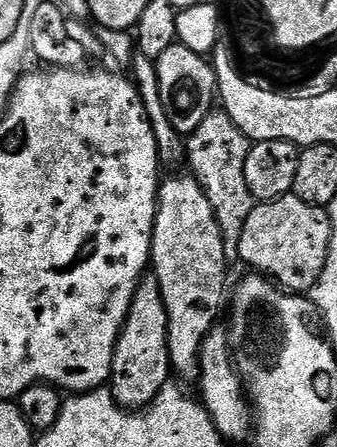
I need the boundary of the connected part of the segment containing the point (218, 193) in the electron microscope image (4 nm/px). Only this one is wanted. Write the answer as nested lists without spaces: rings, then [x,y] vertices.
[[[219,108],[209,113],[203,123],[195,128],[195,132],[186,137],[186,161],[188,166],[191,166],[190,173],[203,188],[208,203],[211,204],[223,238],[224,258],[229,264],[240,261],[238,250],[243,225],[257,205],[256,199],[251,196],[250,189],[247,188],[244,176],[247,152],[251,146],[252,143],[246,134],[239,132],[231,118]]]

